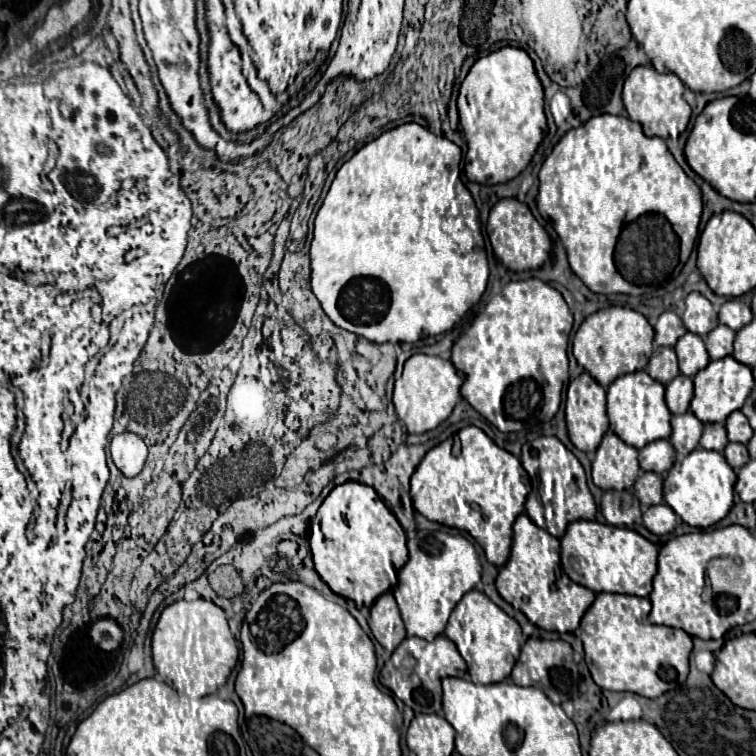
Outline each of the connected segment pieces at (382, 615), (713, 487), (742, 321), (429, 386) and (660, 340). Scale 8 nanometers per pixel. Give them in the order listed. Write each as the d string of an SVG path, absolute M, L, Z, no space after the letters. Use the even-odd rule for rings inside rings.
M388 590L384 596L380 596L374 606L370 607L368 624L374 638L388 650L392 652L404 638L404 622L400 618L400 610L396 606L396 600L392 592Z
M696 448L682 462L674 462L664 478L664 500L666 504L690 526L708 528L720 522L734 504L736 472L730 468L720 452Z
M728 300L722 304L718 318L722 324L726 324L732 330L740 330L742 326L746 326L752 320L752 312L750 306L746 306L740 300Z
M430 354L410 356L404 364L402 378L394 386L394 398L392 398L398 418L406 424L406 430L410 434L422 434L442 424L452 414L456 402L460 400L462 382L464 376L454 368L450 360Z
M672 310L660 314L654 330L656 330L654 342L656 342L658 346L674 346L676 340L678 340L680 336L684 336L684 332L688 332L688 330L684 328L682 318L680 318L676 312L672 312Z

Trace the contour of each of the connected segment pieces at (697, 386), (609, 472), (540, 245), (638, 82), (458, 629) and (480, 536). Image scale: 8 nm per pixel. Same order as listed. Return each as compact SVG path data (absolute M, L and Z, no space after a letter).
M732 356L720 358L720 360L712 360L708 364L708 368L700 370L694 376L694 398L692 398L692 412L696 414L698 420L706 422L720 422L724 424L726 418L734 412L740 410L746 396L750 394L750 390L754 388L754 380L752 380L752 370L746 364L736 362Z
M608 430L592 462L594 484L602 490L628 490L638 472L638 450Z
M502 198L500 202L494 204L494 208L490 210L486 230L488 230L488 238L492 242L494 254L500 258L500 262L508 270L522 272L522 270L540 268L550 256L550 246L552 246L550 236L538 224L538 220L532 216L530 208L522 202L518 202L516 198Z
M638 66L632 70L628 80L624 82L622 100L624 100L624 108L628 110L628 116L642 126L646 136L658 136L658 138L666 140L666 138L678 138L688 126L690 106L684 100L684 90L686 90L686 86L682 84L682 80L676 74L672 74L672 72L660 74L652 66Z
M470 590L452 610L446 632L444 632L460 650L462 658L468 664L472 682L476 684L494 684L510 676L523 640L522 630L514 618L502 612L484 592Z
M466 426L454 438L448 438L438 446L434 446L422 458L420 466L412 474L410 484L412 484L410 496L415 511L424 514L432 522L466 530L484 548L488 562L492 562L498 568L506 564L512 546L512 524L524 512L524 502L530 492L530 478L516 456L496 446L480 428Z

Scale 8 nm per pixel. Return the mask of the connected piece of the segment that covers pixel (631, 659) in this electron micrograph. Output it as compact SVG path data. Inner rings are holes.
M600 592L582 616L578 636L584 644L590 674L600 688L658 698L686 680L692 638L684 630L650 624L648 612L648 598Z

